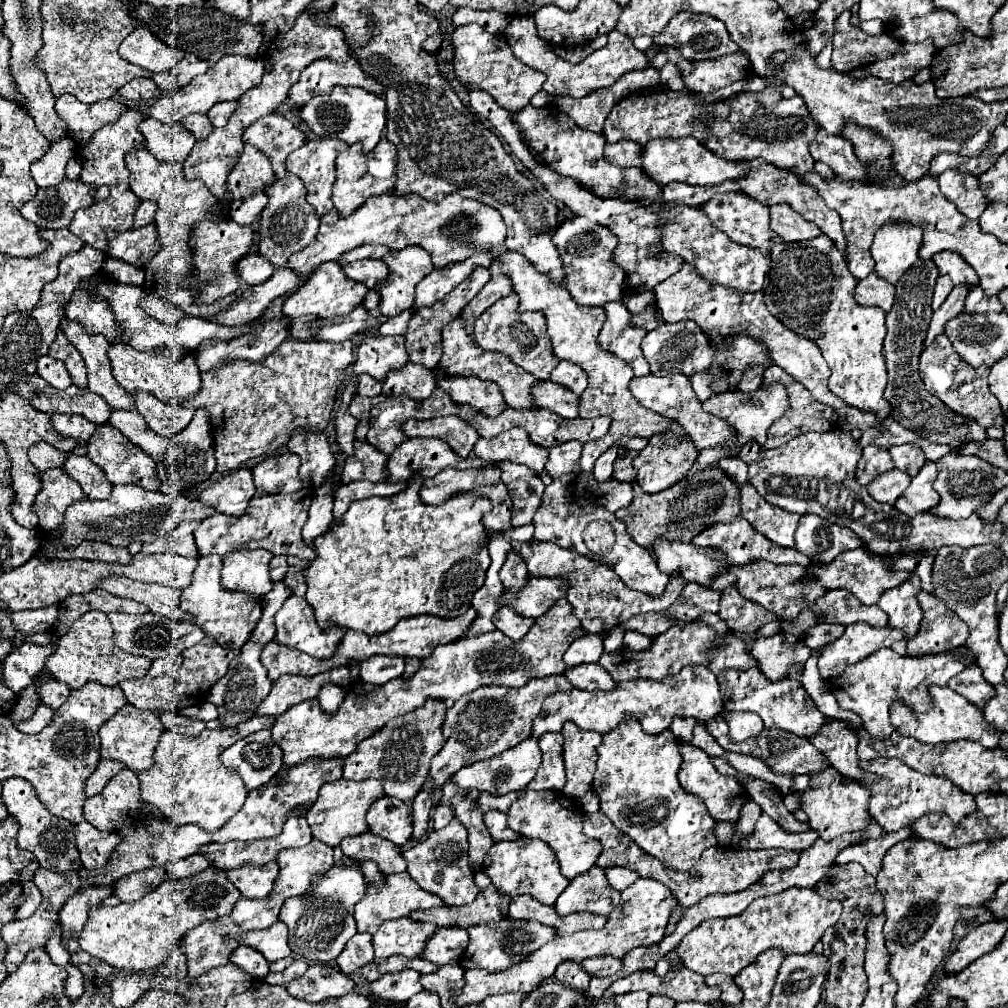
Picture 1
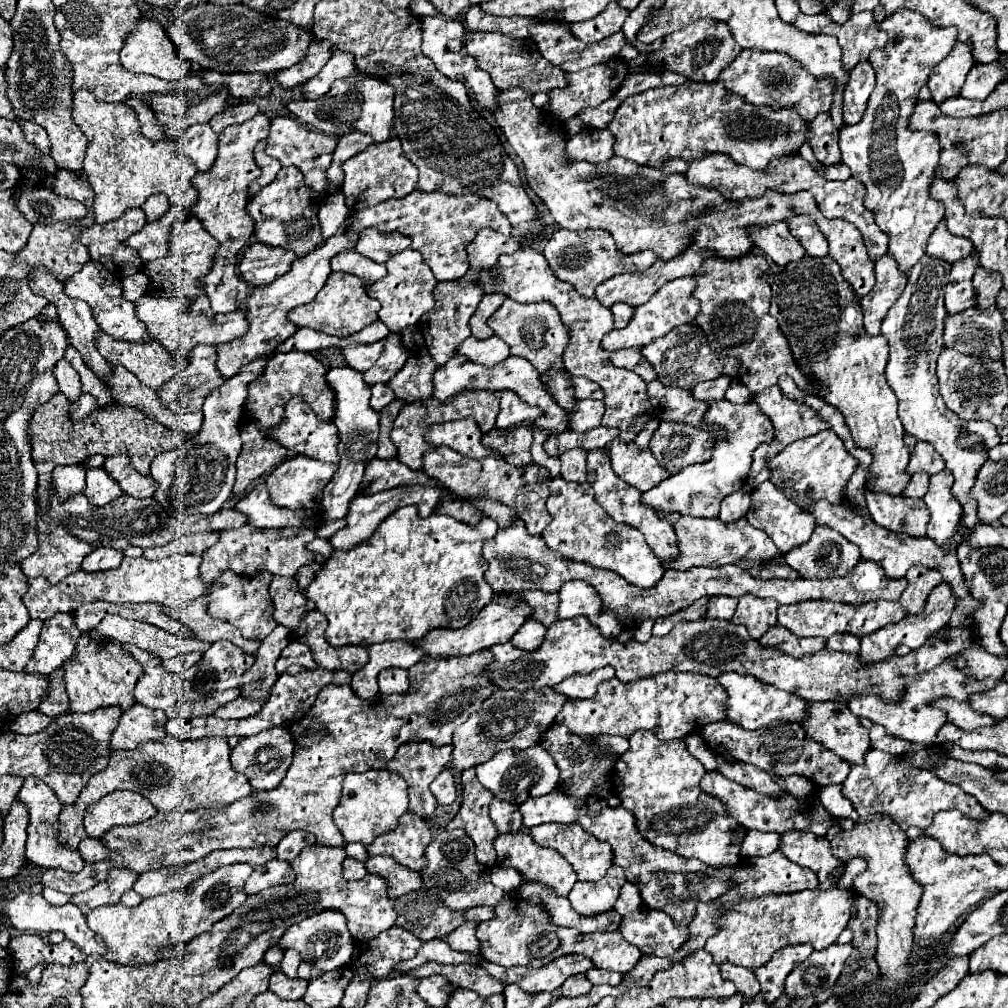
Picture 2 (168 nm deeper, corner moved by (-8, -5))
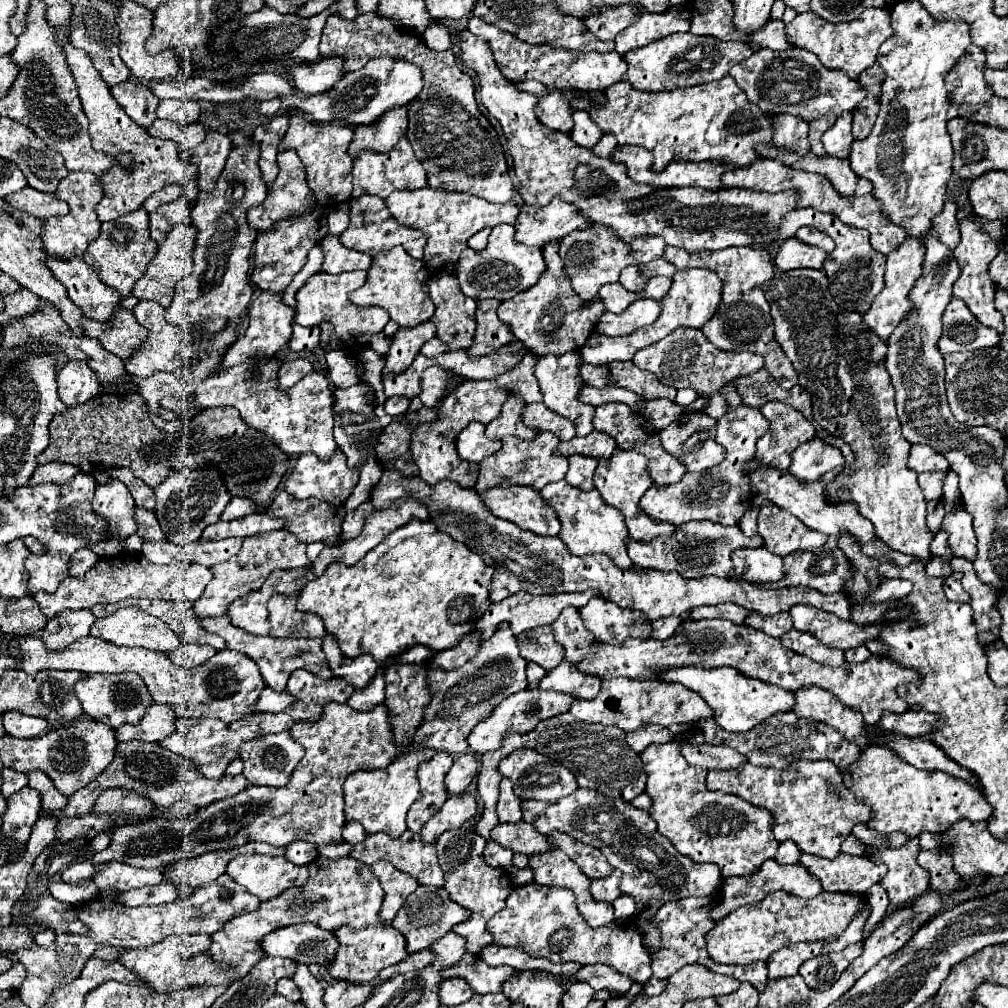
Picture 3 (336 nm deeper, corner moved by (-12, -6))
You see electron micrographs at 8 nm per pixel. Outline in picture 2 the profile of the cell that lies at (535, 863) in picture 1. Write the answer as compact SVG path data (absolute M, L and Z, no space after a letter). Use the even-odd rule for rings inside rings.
M520 829L518 833L510 835L510 833L502 833L496 837L494 841L496 853L498 853L498 865L502 867L512 867L522 875L522 881L534 881L534 883L542 883L550 889L554 889L554 893L558 893L558 897L568 897L572 885L576 883L576 873L572 869L572 865L554 849L546 849L540 847L532 841L528 829Z

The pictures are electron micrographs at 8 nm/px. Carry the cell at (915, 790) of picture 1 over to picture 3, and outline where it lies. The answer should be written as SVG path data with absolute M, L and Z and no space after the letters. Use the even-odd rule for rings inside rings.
M866 746L862 756L844 774L844 784L860 802L866 802L872 808L874 818L868 826L882 834L896 830L906 832L908 836L918 836L924 830L944 832L958 820L982 822L992 814L992 806L976 786L944 772L916 770L886 746Z

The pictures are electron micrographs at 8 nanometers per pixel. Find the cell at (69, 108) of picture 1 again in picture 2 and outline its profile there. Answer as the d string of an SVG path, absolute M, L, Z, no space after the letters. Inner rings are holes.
M78 91L72 101L72 119L74 123L84 131L88 137L88 149L84 159L84 171L88 175L88 181L96 193L94 197L94 213L96 223L108 223L120 217L126 209L138 208L156 193L164 193L170 201L170 205L182 207L184 213L192 215L194 205L198 203L198 191L192 185L192 177L196 175L196 165L182 157L176 151L176 141L150 141L140 133L138 119L134 111L126 103L100 103L90 91Z

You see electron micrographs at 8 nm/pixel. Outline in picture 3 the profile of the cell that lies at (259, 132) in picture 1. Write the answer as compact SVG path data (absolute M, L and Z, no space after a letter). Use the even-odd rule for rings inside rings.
M290 116L290 128L280 144L280 150L294 148L306 168L306 182L310 190L320 198L326 206L338 206L352 198L352 158L348 156L348 146L354 138L352 126L338 124L318 124L306 116Z

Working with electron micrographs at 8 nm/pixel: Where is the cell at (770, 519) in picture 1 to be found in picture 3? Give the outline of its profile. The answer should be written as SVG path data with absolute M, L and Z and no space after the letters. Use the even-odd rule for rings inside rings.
M766 502L758 514L758 534L776 556L788 556L796 550L816 550L826 544L828 536L806 528L790 512Z

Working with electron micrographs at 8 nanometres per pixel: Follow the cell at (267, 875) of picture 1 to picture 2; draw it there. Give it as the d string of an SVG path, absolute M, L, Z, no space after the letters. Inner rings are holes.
M272 859L264 865L254 867L254 873L246 879L244 889L248 895L254 895L254 893L260 893L262 889L276 887L276 885L290 883L290 881L294 881L294 871L292 871L290 863L280 861L280 859Z

